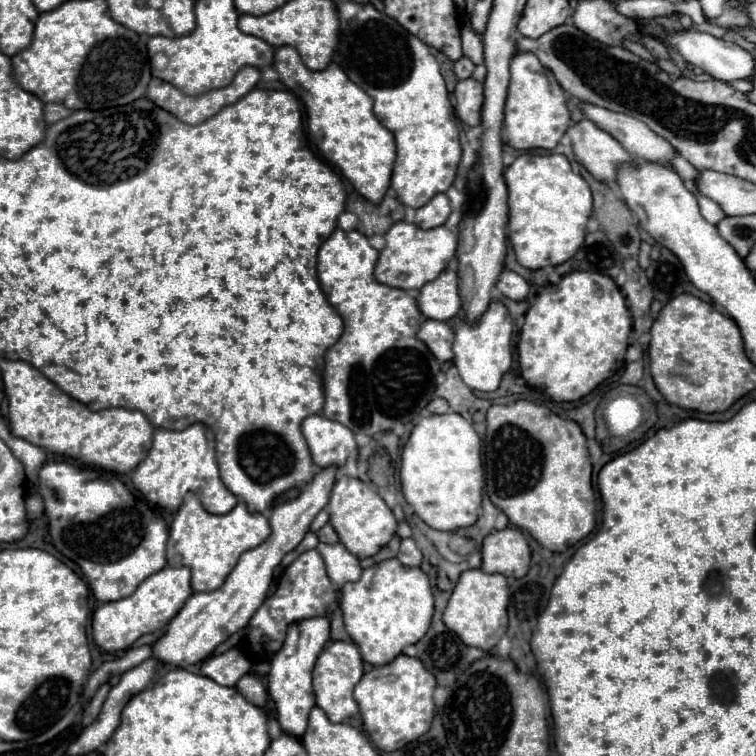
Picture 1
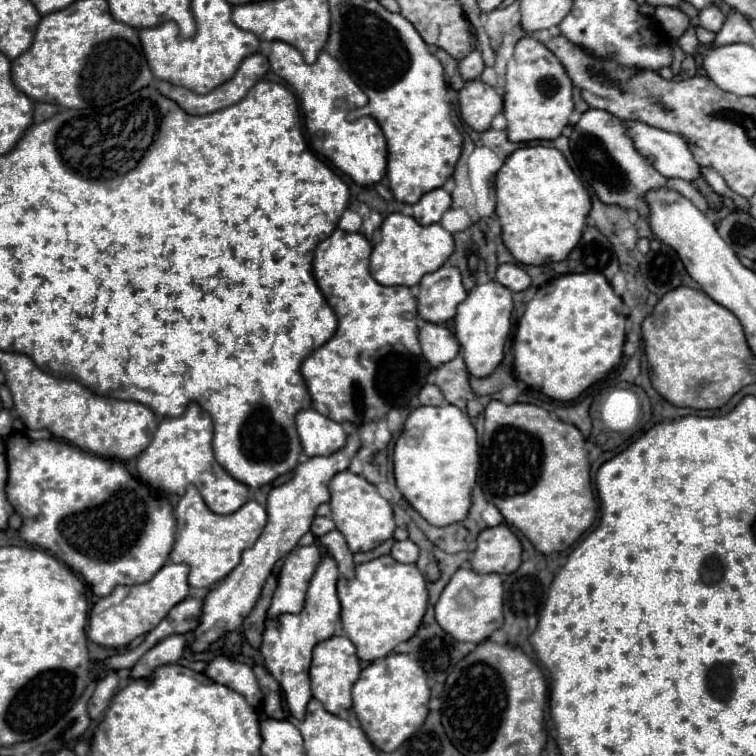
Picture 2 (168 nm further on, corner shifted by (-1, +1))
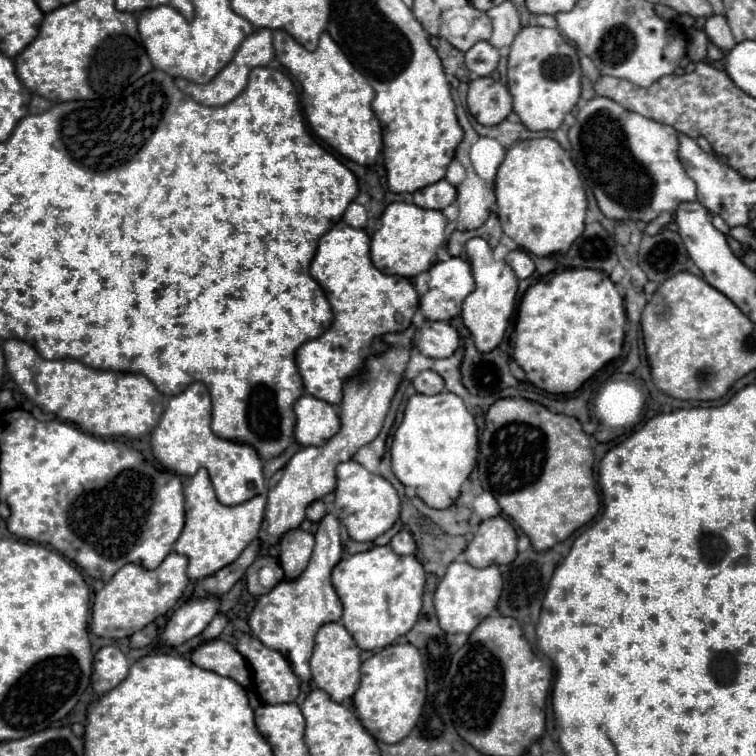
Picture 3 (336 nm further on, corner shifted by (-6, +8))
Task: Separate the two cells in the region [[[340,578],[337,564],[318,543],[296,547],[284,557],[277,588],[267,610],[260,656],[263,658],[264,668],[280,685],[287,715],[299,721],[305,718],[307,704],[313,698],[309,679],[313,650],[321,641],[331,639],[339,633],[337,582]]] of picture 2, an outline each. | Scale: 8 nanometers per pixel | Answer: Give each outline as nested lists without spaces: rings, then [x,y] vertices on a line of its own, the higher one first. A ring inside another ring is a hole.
[[[318,543],[296,547],[284,557],[284,565],[278,574],[277,588],[267,610],[266,620],[303,611],[307,588],[322,559],[322,548]]]
[[[322,550],[322,561],[313,574],[307,588],[307,598],[303,611],[296,614],[284,614],[274,620],[266,620],[265,632],[260,647],[264,668],[280,685],[280,692],[287,715],[302,721],[307,712],[307,704],[313,698],[309,679],[313,650],[321,643],[331,639],[340,628],[340,604],[337,596],[337,582],[340,573],[335,561]]]

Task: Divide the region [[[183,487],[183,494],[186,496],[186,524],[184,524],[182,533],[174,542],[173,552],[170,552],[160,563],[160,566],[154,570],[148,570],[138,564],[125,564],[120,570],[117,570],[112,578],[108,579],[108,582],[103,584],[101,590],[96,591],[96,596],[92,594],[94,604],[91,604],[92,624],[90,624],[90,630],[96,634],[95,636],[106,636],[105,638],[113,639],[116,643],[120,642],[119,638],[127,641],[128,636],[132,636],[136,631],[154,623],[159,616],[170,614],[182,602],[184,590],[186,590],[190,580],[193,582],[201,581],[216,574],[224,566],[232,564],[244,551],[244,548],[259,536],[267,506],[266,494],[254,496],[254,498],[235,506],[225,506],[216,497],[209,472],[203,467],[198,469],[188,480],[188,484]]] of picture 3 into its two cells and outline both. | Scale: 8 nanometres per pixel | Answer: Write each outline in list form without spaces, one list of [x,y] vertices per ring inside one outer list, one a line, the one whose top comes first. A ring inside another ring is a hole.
[[[201,467],[183,486],[186,496],[186,524],[174,542],[173,552],[188,558],[187,576],[193,582],[216,574],[218,570],[232,564],[244,548],[259,536],[264,521],[267,495],[260,494],[235,506],[225,506],[219,502],[209,472]]]
[[[170,552],[164,561],[154,570],[148,570],[138,564],[128,563],[117,570],[94,598],[92,606],[92,624],[90,630],[95,636],[106,636],[116,643],[119,638],[129,639],[136,631],[154,623],[159,616],[170,614],[180,604],[190,581],[187,576],[188,558],[176,552]]]

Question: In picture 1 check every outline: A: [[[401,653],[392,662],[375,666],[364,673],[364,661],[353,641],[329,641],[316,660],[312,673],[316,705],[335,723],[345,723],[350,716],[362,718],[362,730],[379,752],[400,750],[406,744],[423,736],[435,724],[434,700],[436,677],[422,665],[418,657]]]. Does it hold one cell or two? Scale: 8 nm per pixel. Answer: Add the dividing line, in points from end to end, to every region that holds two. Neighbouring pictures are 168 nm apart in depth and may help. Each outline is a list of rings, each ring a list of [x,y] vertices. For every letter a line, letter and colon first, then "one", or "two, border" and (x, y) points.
A: two, border (365, 673), (357, 681), (353, 689), (355, 702), (358, 706), (358, 716)

